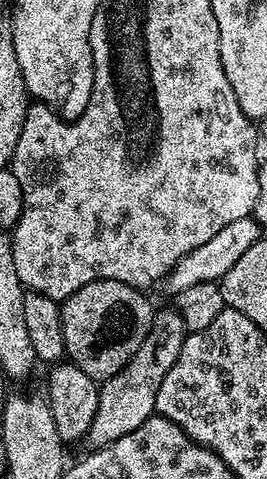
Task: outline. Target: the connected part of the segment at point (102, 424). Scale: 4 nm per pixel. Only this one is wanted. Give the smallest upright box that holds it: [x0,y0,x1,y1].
[86,308,186,449]

